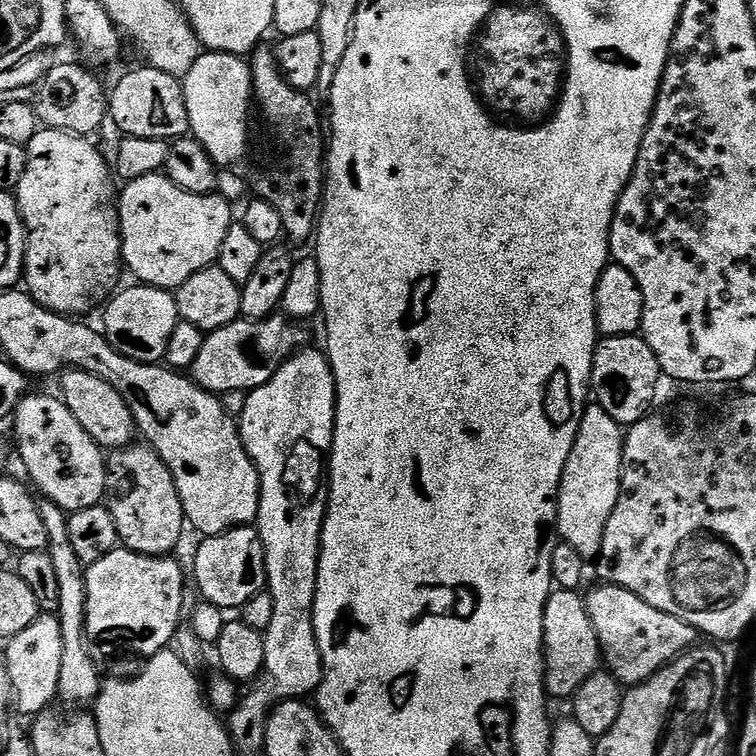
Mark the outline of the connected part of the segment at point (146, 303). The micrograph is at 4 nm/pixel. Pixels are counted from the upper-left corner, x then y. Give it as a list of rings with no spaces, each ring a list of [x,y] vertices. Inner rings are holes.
[[[137,283],[135,287],[121,287],[107,301],[109,304],[104,312],[102,334],[108,339],[110,346],[114,346],[114,350],[118,350],[118,354],[122,354],[127,360],[160,364],[166,354],[166,346],[170,343],[170,334],[174,334],[174,326],[181,320],[176,297],[167,288],[152,288],[149,284],[142,283]]]

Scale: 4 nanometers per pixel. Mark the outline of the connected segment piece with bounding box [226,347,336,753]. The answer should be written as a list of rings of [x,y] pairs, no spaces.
[[[305,347],[303,350],[297,351],[289,360],[284,361],[284,365],[276,371],[274,378],[270,378],[270,382],[266,382],[262,386],[251,389],[244,397],[244,409],[238,418],[238,427],[240,430],[240,441],[244,443],[246,454],[254,462],[254,466],[260,475],[260,509],[256,515],[254,524],[260,533],[260,541],[264,547],[264,557],[266,558],[266,570],[268,571],[268,582],[266,591],[274,598],[274,618],[270,621],[270,626],[263,632],[264,649],[266,650],[266,658],[264,659],[264,670],[251,681],[248,693],[246,691],[239,697],[236,708],[227,713],[226,727],[228,735],[232,738],[232,743],[237,749],[240,748],[244,752],[259,753],[264,747],[264,739],[266,738],[266,726],[268,725],[268,714],[273,708],[277,708],[283,700],[298,700],[315,693],[320,687],[322,678],[324,677],[324,663],[322,662],[322,654],[318,650],[318,642],[314,634],[314,598],[316,597],[316,583],[318,582],[318,562],[320,561],[320,535],[324,529],[324,513],[328,510],[328,485],[326,483],[326,465],[330,460],[332,450],[332,439],[336,433],[336,379],[332,373],[332,366],[328,362],[328,357],[323,351],[315,352],[314,349]]]

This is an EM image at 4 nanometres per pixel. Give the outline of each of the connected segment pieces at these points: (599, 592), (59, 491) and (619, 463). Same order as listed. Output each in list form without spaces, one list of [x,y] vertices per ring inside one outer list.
[[[600,582],[597,585],[597,588],[586,592],[584,605],[598,634],[603,663],[621,685],[644,683],[697,643],[696,629],[682,622],[682,618],[654,610],[654,606],[642,602],[638,594],[630,594],[630,590],[619,588],[616,584]]]
[[[26,394],[12,416],[16,440],[29,481],[42,492],[45,499],[63,506],[69,513],[90,509],[101,503],[107,493],[107,463],[103,449],[95,443],[61,397],[48,394]]]
[[[592,402],[584,409],[582,414],[582,422],[578,426],[578,438],[574,438],[574,450],[570,450],[570,458],[566,458],[566,470],[562,470],[562,482],[560,483],[560,493],[558,494],[558,502],[556,503],[556,526],[555,531],[558,533],[559,539],[565,544],[574,546],[574,550],[578,550],[578,554],[582,554],[585,562],[592,562],[597,559],[602,550],[602,534],[606,534],[606,522],[610,522],[610,514],[614,514],[614,506],[618,506],[618,498],[620,497],[620,479],[622,478],[622,470],[624,469],[624,437],[625,429],[618,422],[614,422],[614,418],[610,418],[610,414],[606,414],[606,410],[602,410],[600,405]]]

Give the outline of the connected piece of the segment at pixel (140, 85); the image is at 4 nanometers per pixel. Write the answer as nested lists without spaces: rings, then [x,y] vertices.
[[[139,66],[133,72],[128,72],[116,84],[116,89],[110,92],[110,120],[121,128],[125,137],[142,139],[167,140],[175,142],[189,135],[189,124],[186,102],[181,88],[181,81],[177,77],[166,74],[162,70],[151,66]]]

